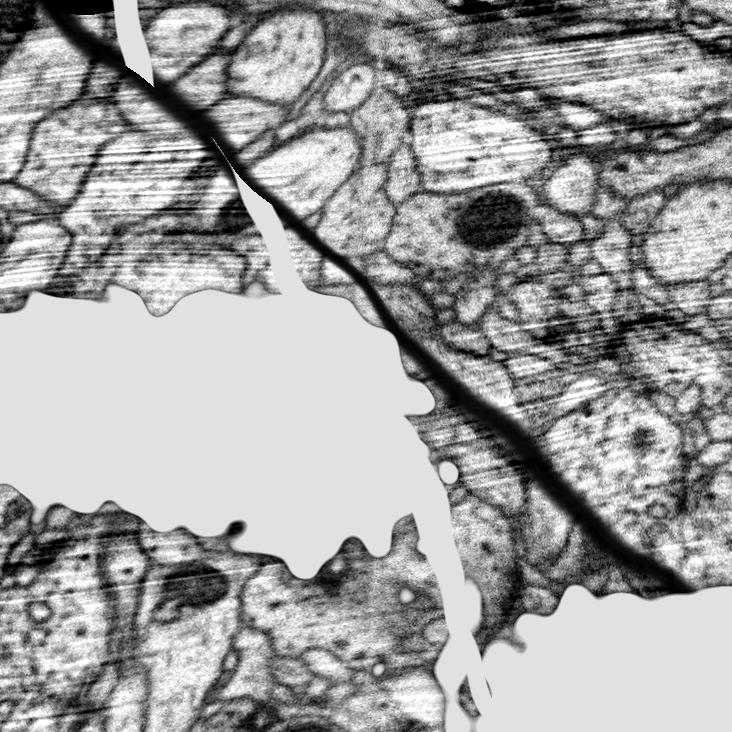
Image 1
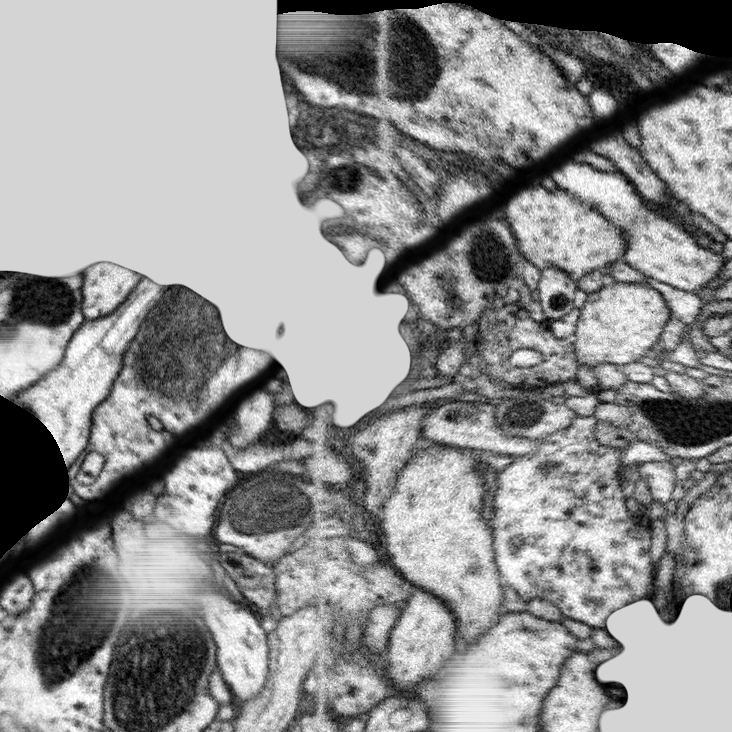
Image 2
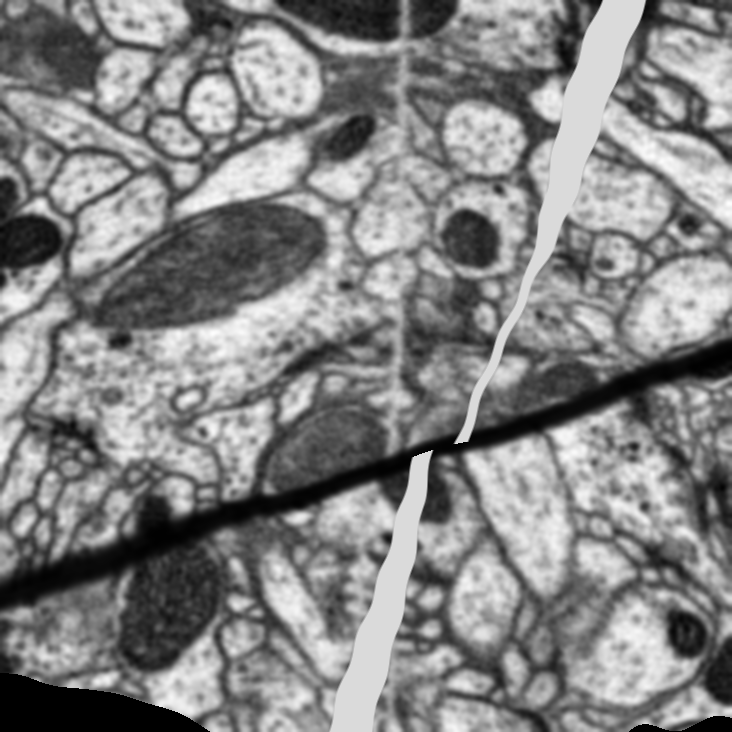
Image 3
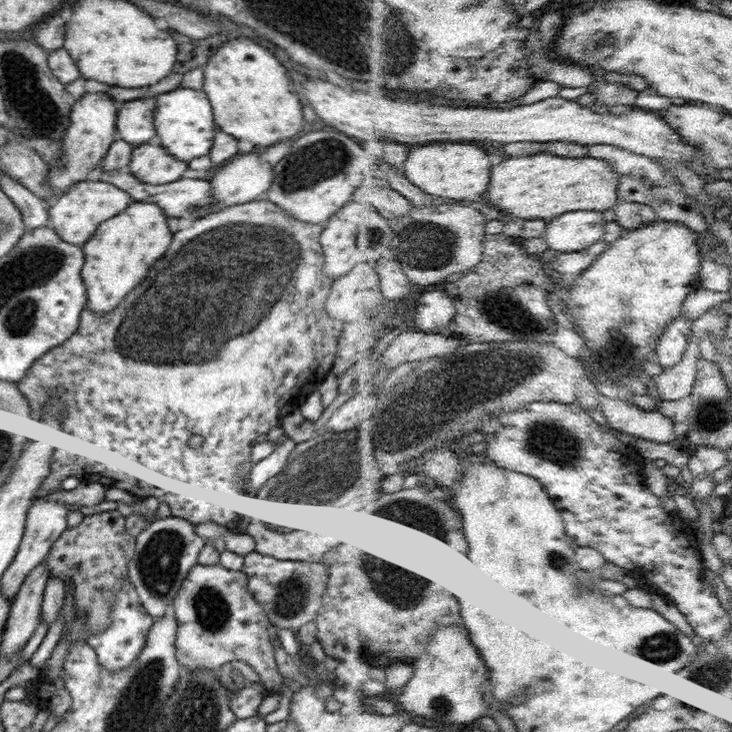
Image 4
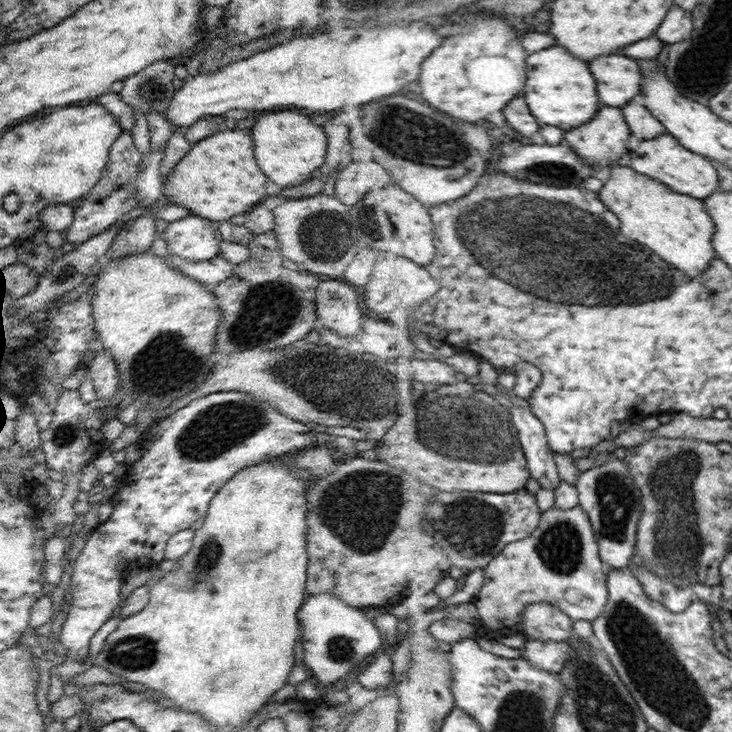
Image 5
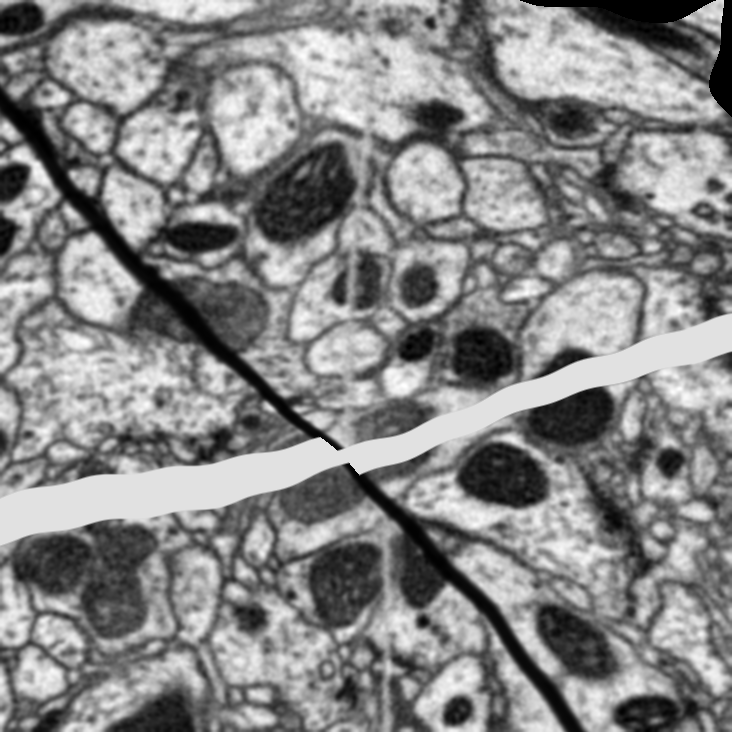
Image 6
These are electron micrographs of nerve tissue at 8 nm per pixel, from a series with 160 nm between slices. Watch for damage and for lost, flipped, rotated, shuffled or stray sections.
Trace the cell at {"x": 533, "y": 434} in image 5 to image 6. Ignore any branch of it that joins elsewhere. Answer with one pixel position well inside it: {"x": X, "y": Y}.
{"x": 259, "y": 544}

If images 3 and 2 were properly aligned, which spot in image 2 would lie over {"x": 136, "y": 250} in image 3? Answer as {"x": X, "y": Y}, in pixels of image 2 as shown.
{"x": 134, "y": 311}

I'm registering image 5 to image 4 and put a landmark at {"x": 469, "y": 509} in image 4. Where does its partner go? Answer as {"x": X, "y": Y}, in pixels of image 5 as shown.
{"x": 295, "y": 485}

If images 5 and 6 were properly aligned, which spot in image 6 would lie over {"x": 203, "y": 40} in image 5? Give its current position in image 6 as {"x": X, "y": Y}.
{"x": 508, "y": 70}

